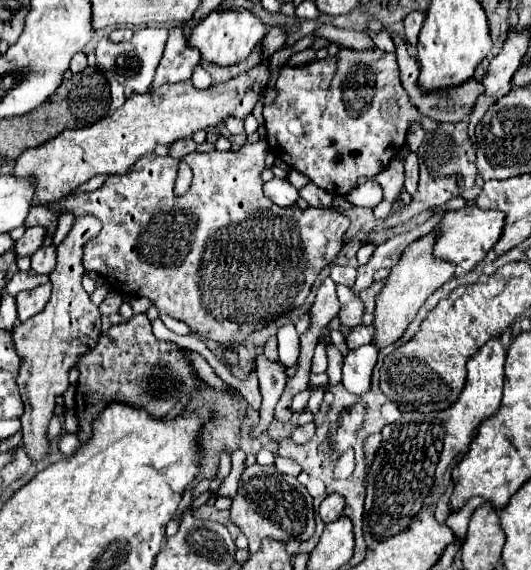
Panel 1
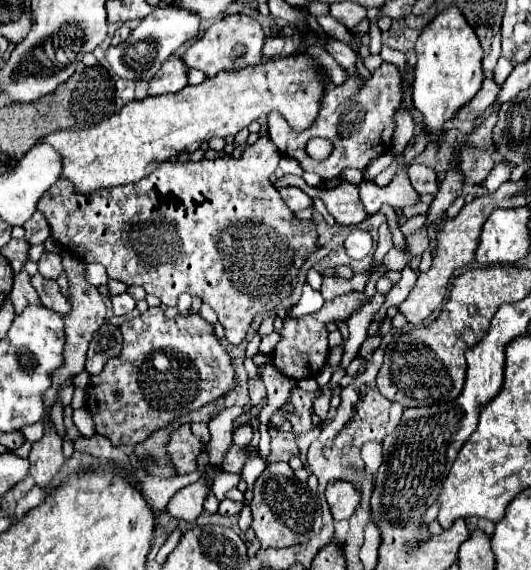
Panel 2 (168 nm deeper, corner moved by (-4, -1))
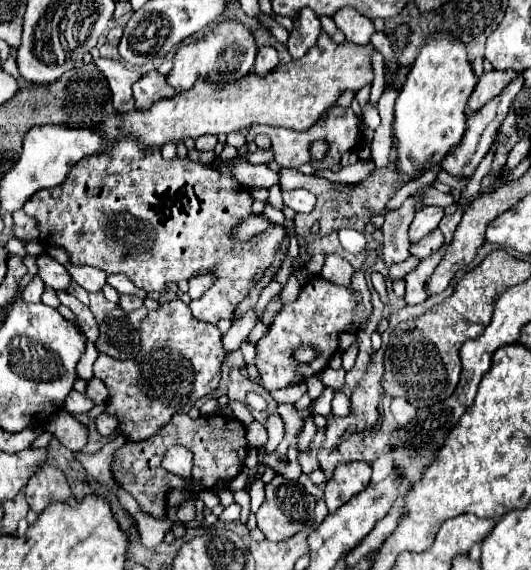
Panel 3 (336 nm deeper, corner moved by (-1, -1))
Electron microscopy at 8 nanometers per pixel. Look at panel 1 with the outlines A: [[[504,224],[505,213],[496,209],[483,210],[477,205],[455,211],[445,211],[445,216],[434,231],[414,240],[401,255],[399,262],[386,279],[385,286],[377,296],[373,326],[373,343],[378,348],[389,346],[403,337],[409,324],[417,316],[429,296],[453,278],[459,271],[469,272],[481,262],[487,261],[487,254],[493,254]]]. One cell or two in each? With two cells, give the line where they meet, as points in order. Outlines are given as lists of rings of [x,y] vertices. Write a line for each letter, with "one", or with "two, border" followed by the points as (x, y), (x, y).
A: two, border (434, 231), (437, 235), (433, 252), (440, 258), (450, 261), (457, 271)

